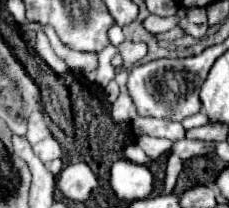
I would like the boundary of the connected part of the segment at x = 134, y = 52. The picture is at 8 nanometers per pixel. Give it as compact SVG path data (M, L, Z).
M125 40L123 44L117 46L117 50L119 50L119 54L121 54L121 58L123 58L123 64L125 64L125 70L127 70L127 66L139 62L139 60L147 54L147 44Z

